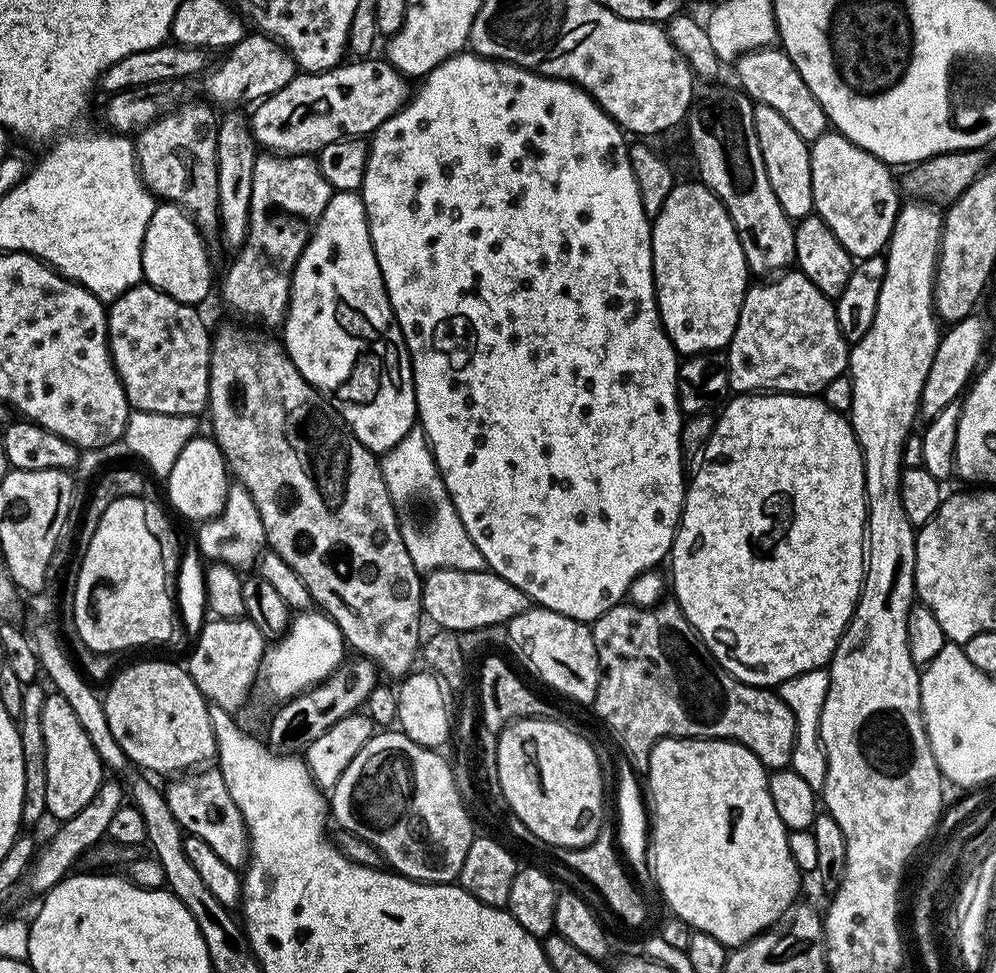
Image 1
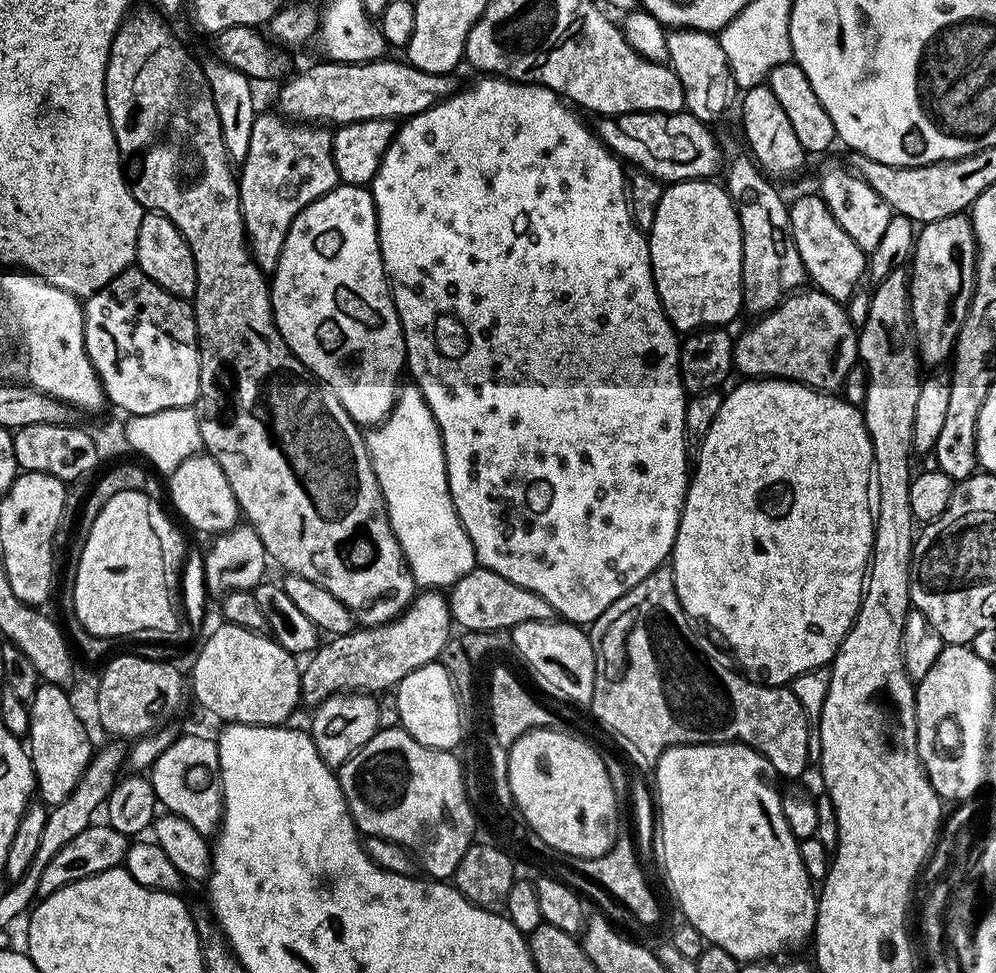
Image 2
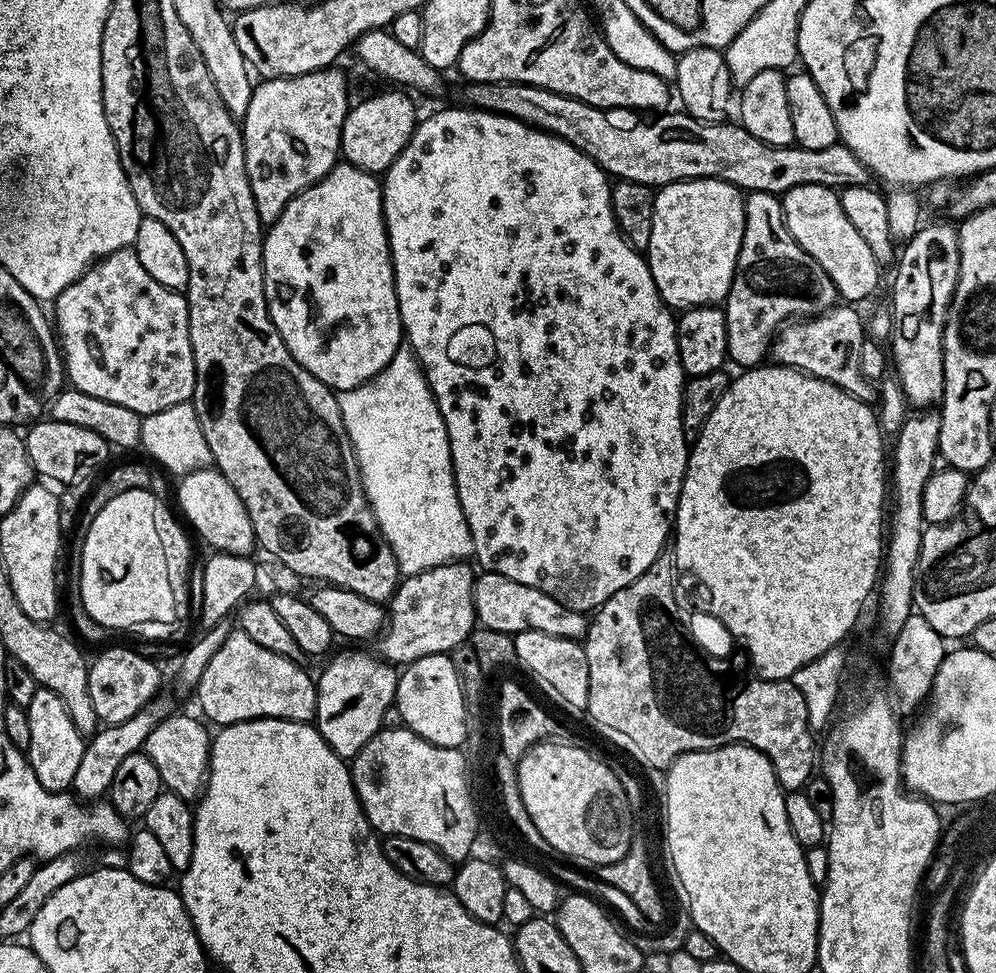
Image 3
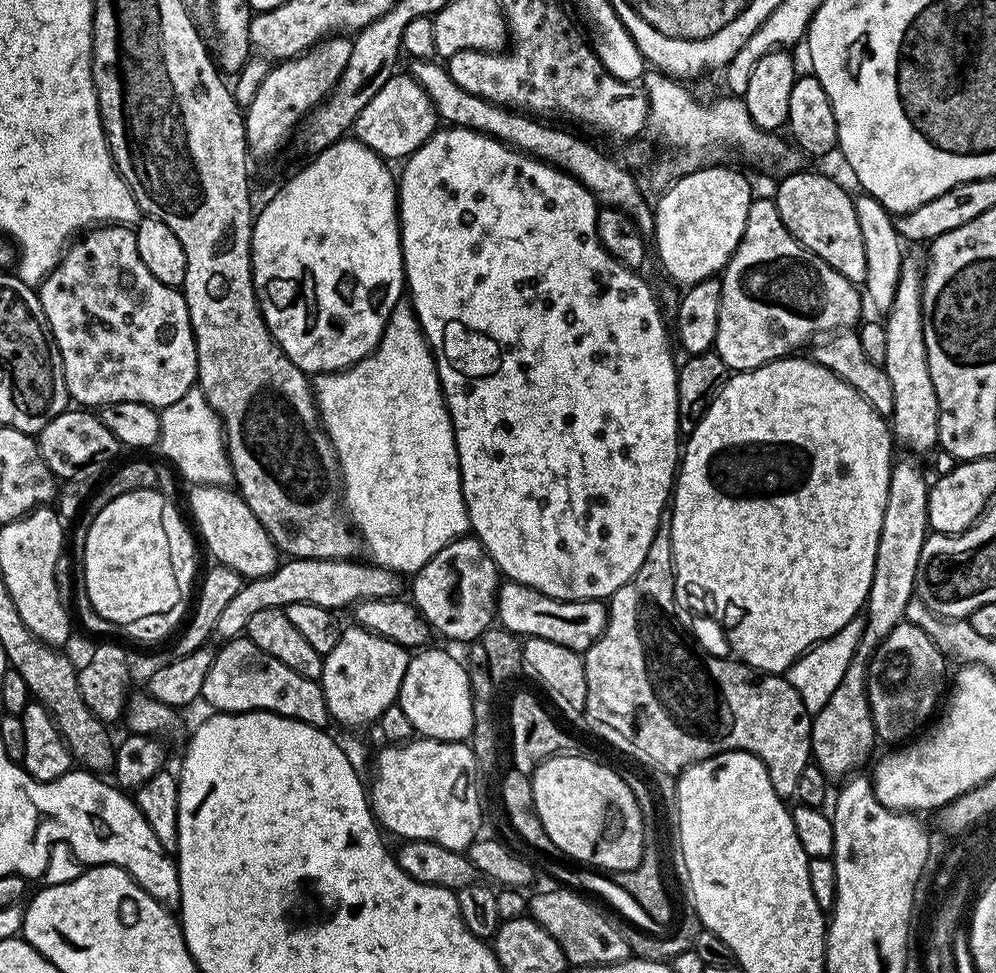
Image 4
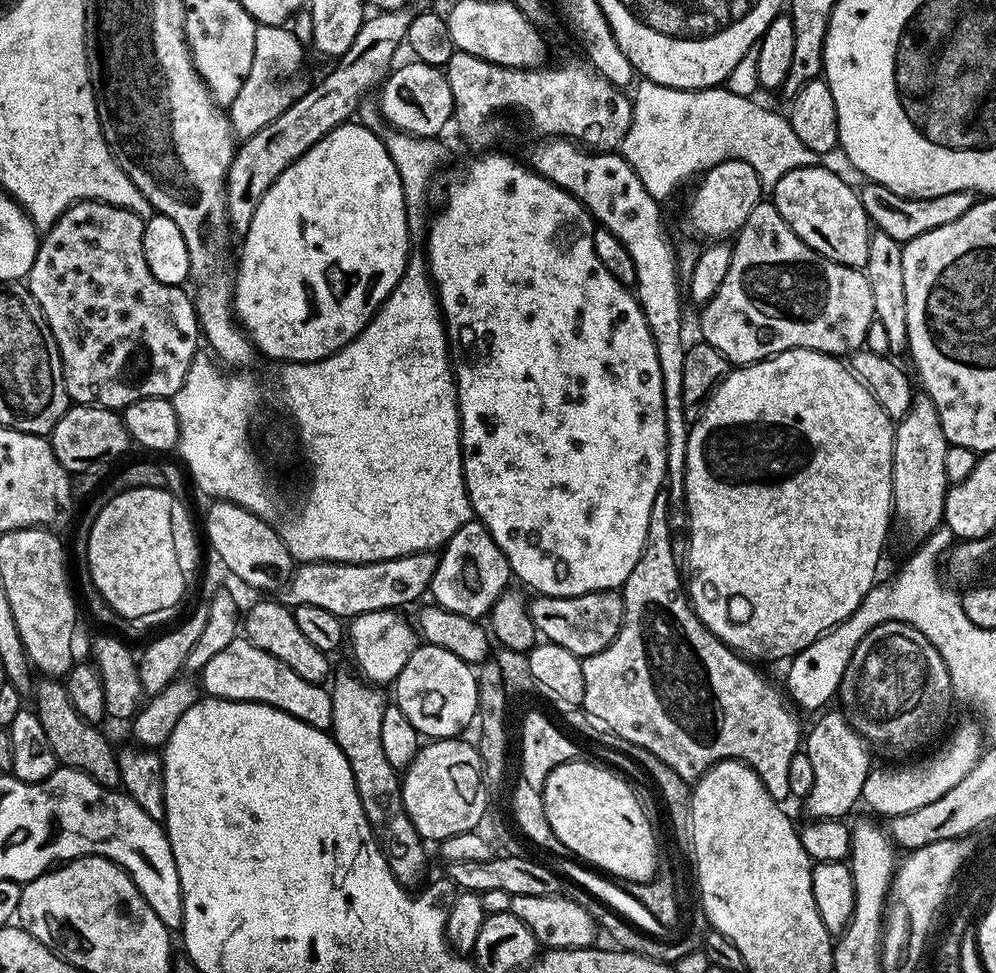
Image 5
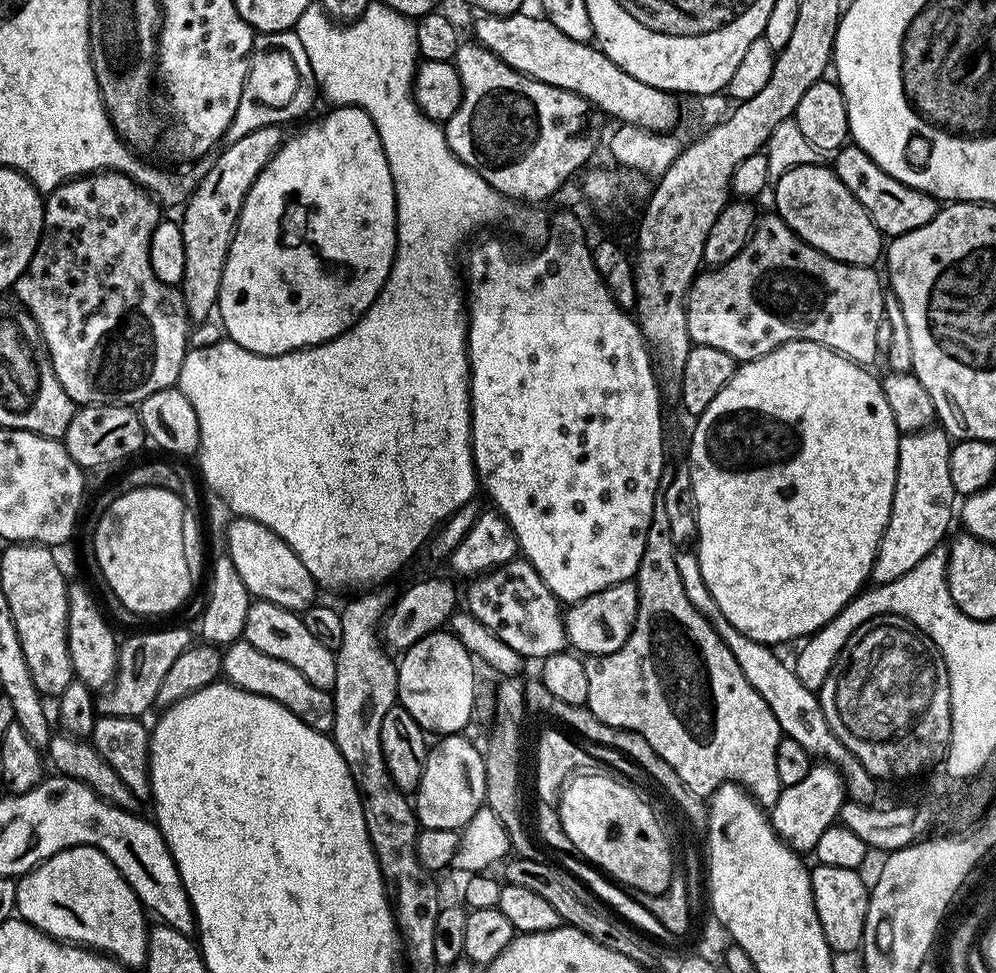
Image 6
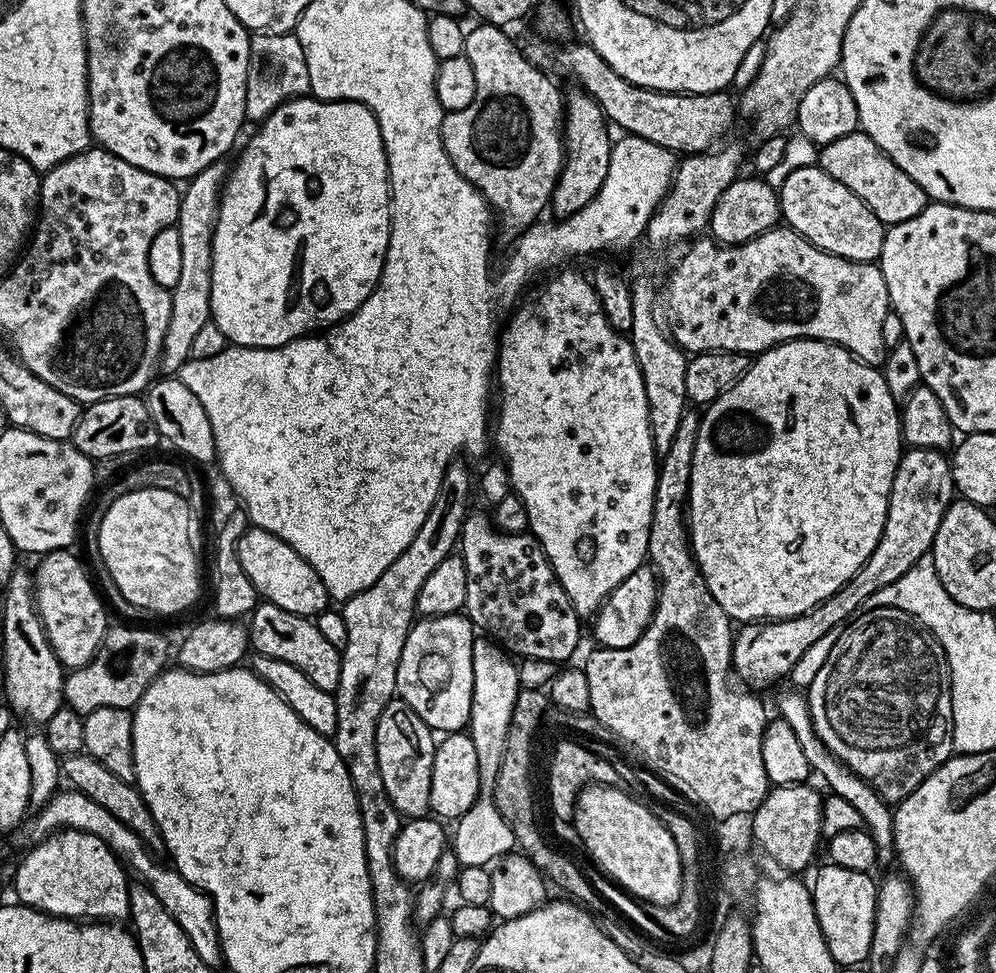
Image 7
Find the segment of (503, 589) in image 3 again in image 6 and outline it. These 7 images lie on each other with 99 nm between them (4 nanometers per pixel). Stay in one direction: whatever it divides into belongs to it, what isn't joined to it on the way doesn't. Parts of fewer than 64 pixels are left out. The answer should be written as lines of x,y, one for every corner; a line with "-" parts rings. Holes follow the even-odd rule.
635,579
623,580
606,590
598,590
586,598
569,603
564,612
564,629
568,643
585,657
605,656
618,650
630,638
630,630
638,614
638,590

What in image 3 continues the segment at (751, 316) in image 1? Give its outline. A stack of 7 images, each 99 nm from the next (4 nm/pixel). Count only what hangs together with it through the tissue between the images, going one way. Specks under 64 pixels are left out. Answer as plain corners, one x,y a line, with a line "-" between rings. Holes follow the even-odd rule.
837,306
821,316
809,316
788,322
777,331
770,356
777,365
797,368
807,376
817,376
842,390
846,390
863,404
875,405
878,388
862,374
862,346
866,339
866,324
852,306

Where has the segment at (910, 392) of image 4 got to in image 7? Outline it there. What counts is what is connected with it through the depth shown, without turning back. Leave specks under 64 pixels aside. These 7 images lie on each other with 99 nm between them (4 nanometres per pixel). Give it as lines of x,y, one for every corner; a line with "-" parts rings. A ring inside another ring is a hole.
909,447
901,455
900,465
894,474
882,538
878,546
874,546
867,562
856,571
854,578
850,578
834,595
806,614
785,620
745,623
741,627
744,629
741,632
739,629
732,641
735,675
745,685
756,690
761,690
783,676
784,679
791,677
798,658
802,658
802,654
806,654
806,650
810,650
810,646
814,646
822,634
839,629
845,622
851,621
864,608
870,594
890,586
890,582
898,582
898,578
902,578
902,574
906,574
906,570
910,570
918,558
931,553
934,534
938,534
942,514
946,514
956,495
949,457
939,448

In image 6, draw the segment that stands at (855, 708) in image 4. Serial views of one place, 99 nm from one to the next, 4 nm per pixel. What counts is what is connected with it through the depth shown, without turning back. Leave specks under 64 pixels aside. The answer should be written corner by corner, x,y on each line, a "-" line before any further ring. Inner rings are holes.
828,762
813,763
802,782
781,787
778,802
774,802
770,809
772,829
792,851
811,853
818,846
818,838
822,838
822,834
826,834
826,830
837,823
845,799
845,784
839,769

